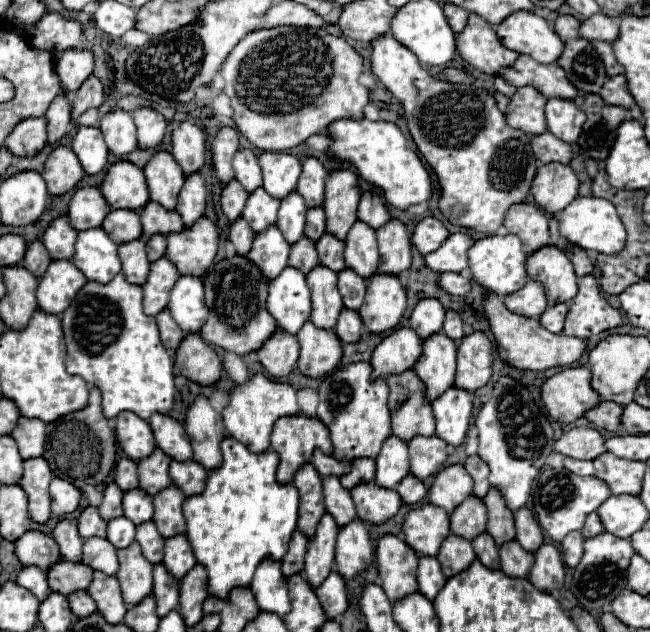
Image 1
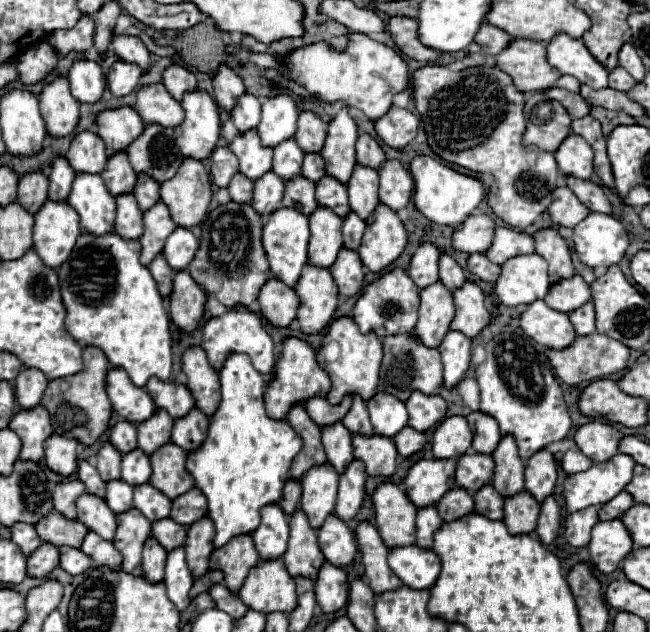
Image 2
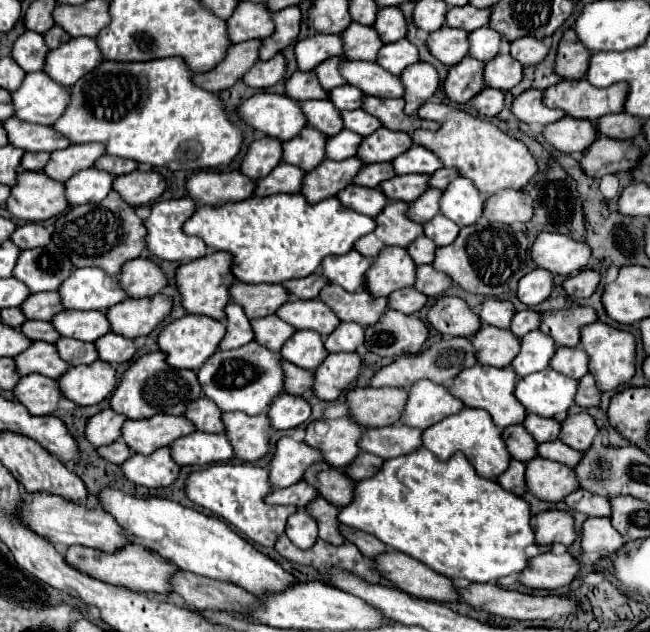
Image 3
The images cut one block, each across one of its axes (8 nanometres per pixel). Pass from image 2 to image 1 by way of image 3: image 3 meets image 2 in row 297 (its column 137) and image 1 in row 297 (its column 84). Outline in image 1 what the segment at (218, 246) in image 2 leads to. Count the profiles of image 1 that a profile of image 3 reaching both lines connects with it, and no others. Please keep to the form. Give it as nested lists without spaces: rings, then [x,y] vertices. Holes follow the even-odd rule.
[[[232,256],[214,262],[204,274],[204,300],[208,304],[208,320],[200,328],[200,336],[208,344],[216,344],[234,354],[248,354],[258,350],[268,336],[278,328],[276,320],[266,310],[268,282],[260,268],[248,260],[248,256]]]

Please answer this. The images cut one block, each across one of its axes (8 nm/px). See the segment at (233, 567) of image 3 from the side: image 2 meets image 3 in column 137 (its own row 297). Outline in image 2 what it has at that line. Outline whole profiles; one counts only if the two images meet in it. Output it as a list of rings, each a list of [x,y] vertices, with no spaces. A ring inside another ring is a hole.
[[[524,254],[500,264],[500,276],[494,282],[494,292],[500,304],[518,306],[544,300],[550,286],[552,282],[546,260],[538,254]]]

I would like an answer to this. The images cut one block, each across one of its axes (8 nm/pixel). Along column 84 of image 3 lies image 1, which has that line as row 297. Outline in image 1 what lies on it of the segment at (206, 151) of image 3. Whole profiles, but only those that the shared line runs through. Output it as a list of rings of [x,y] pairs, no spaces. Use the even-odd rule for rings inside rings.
[[[116,274],[110,282],[100,284],[88,280],[84,288],[76,294],[72,304],[62,314],[62,328],[66,340],[66,370],[70,374],[82,376],[88,384],[98,386],[102,392],[102,410],[106,416],[114,418],[122,410],[132,410],[140,418],[148,420],[152,412],[168,414],[174,404],[174,364],[160,340],[160,332],[154,316],[146,316],[142,308],[142,288],[130,284],[124,274]]]

